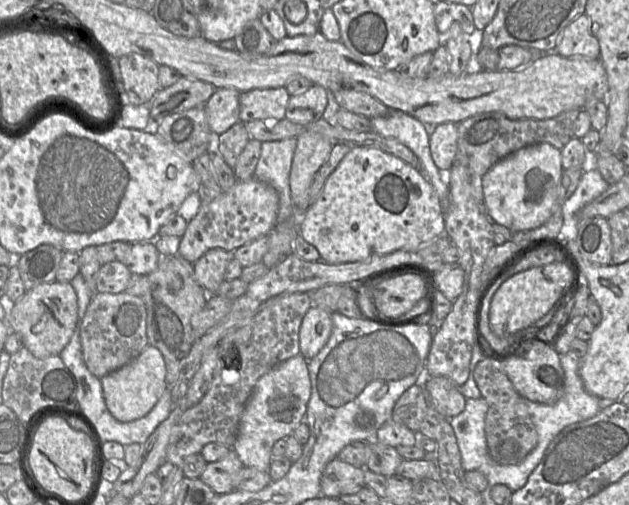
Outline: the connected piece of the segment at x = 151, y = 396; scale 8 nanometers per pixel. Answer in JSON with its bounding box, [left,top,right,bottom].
[101,345,168,423]

